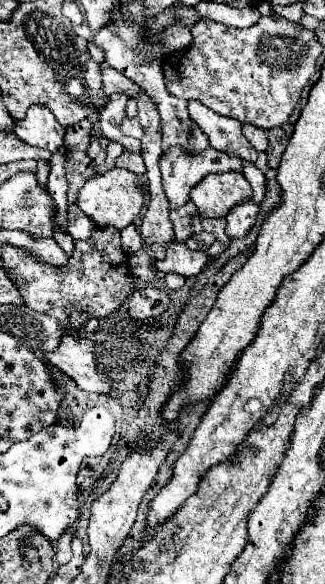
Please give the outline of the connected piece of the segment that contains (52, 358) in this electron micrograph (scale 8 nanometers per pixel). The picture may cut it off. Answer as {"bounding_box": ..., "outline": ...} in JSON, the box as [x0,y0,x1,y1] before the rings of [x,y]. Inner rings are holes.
{"bounding_box":[45,334,113,394],"outline":[[[69,334],[64,335],[59,347],[45,353],[45,357],[49,363],[71,376],[81,390],[95,394],[113,392],[109,376],[99,368],[99,362],[95,360],[95,344],[89,338],[76,339]]]}

